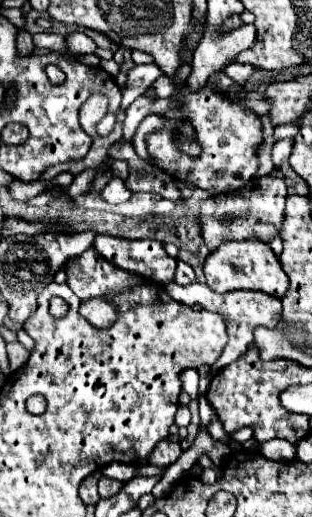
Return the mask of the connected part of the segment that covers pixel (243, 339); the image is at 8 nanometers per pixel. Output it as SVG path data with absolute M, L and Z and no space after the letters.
M169 283L165 285L165 291L169 293L169 297L173 297L175 301L181 301L183 305L201 305L207 311L215 311L219 313L225 323L227 323L227 333L229 333L229 343L223 349L221 357L211 366L210 374L214 375L219 370L230 365L233 361L237 361L253 343L253 329L255 327L267 327L273 329L279 319L281 319L281 301L273 295L265 295L261 291L229 291L229 293L215 293L211 291L205 283L191 283L191 285L177 285L177 283Z

